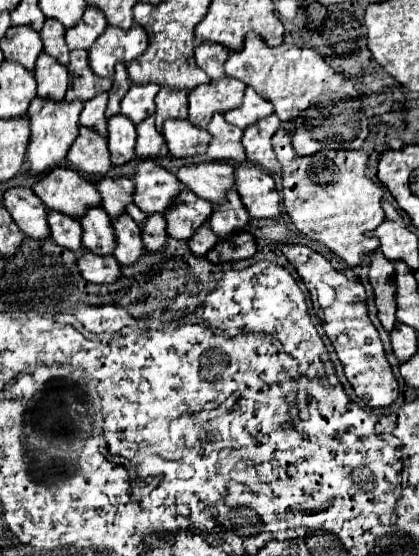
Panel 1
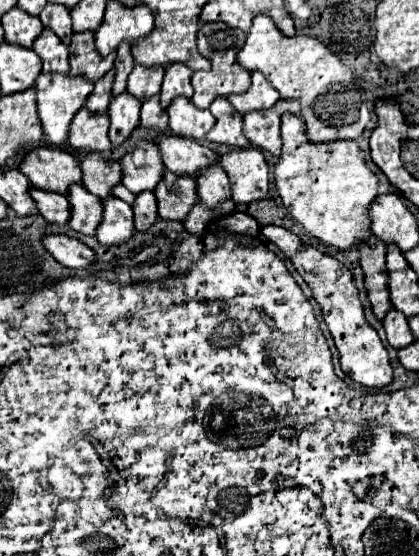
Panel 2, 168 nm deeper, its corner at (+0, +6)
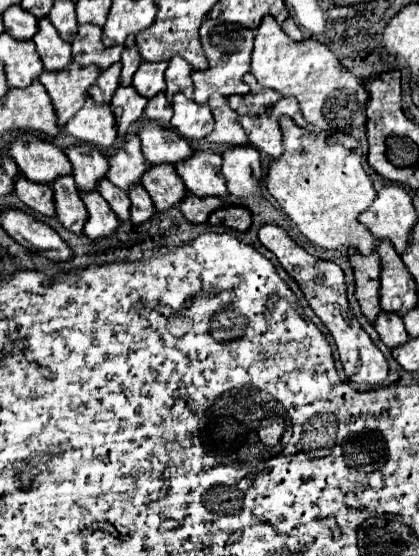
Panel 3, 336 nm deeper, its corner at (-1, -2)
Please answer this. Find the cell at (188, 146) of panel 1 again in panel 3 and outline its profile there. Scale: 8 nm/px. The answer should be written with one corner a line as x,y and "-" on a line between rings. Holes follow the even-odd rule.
176,94
172,100
172,128
186,140
206,138
214,128
214,116
208,106
200,106
186,96

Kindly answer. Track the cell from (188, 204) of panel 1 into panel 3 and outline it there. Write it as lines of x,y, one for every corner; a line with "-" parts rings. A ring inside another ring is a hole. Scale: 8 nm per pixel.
148,168
142,186
150,194
158,212
166,212
186,198
186,188
176,168

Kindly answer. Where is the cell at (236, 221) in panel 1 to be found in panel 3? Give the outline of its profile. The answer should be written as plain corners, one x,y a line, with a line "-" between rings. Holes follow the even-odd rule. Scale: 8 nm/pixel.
196,152
196,156
188,160
188,164
180,164
180,168
176,170
190,194
198,198
206,198
206,196
226,198
228,190
226,190
226,182
220,172
220,166
222,166
220,154

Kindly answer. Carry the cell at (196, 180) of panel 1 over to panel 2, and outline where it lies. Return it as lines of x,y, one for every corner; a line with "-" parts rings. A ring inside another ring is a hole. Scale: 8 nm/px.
159,134
151,142
159,148
165,168
175,174
195,176
197,170
203,170
219,162
219,156
213,150
197,144
195,140
183,140
181,136

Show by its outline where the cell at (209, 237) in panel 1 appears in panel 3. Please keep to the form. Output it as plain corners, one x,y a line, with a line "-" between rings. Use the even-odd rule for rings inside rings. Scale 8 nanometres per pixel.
188,194
182,202
180,202
180,210
184,214
184,218
192,224
204,224
208,220
208,216
212,212
216,212
218,208
222,208
224,202
216,196
210,196
208,200
196,200
196,196

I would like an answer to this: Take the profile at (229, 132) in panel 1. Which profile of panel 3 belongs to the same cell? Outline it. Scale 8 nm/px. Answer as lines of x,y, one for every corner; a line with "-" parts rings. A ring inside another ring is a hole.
220,102
218,106
212,106
212,114
216,120
216,128
206,138
212,144
224,144
224,146
246,146
248,136
244,128
238,122
238,114
228,106
228,102

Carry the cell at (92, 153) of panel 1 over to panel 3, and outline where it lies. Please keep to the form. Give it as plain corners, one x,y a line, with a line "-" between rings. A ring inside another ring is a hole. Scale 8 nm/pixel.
90,98
64,130
78,142
96,148
110,148
116,140
116,120
110,106
96,106

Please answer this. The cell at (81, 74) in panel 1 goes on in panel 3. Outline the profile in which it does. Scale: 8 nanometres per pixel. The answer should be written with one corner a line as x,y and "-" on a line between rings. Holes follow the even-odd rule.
94,24
80,26
78,34
76,34
74,42
72,42
72,58
74,58
74,62
78,62
80,66
94,64
100,70
106,70
108,66
118,62
122,46
104,48
100,36
102,36
102,28
96,28

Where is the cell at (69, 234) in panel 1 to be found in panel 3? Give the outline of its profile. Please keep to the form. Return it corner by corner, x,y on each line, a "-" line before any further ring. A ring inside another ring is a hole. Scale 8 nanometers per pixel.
18,178
16,180
16,196
34,212
44,216
56,216
54,192
52,186
46,184
32,184
30,180

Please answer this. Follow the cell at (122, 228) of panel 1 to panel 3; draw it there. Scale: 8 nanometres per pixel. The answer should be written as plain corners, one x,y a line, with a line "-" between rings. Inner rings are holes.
92,192
92,196
82,194
82,200
88,208
88,222
84,226
84,234
88,238
96,240
96,238
104,238
120,230
122,226
120,218
114,214
110,204
100,196
100,192

